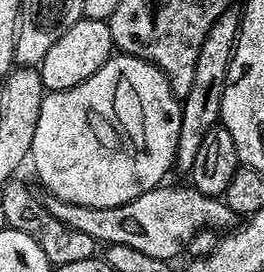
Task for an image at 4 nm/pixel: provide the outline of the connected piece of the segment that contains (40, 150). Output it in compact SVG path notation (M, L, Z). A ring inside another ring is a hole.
M122 54L112 55L110 60L97 70L85 82L73 86L69 90L60 92L47 92L41 102L41 118L37 118L37 131L33 133L33 146L29 157L30 163L35 163L35 172L39 175L39 180L51 191L50 195L56 200L73 202L77 206L121 206L125 202L133 202L141 194L149 190L160 187L167 176L167 171L172 171L175 163L175 151L177 150L177 138L181 134L181 118L183 117L183 105L180 97L171 92L169 82L165 74L157 66L150 64L147 60L142 60L136 56L125 56Z

